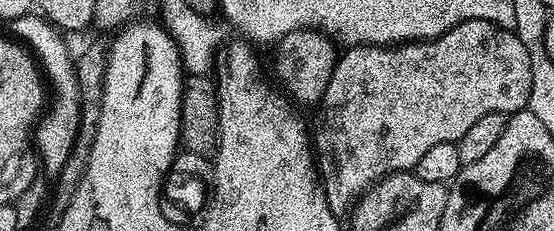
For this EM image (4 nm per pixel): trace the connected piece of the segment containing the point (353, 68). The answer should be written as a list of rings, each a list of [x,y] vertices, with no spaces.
[[[472,19],[452,27],[444,35],[433,37],[430,41],[408,41],[405,45],[355,45],[347,48],[339,56],[334,64],[332,79],[324,91],[320,102],[318,113],[318,126],[312,129],[312,145],[316,150],[316,168],[320,174],[322,189],[326,192],[328,207],[332,212],[342,215],[344,211],[353,210],[356,199],[361,197],[367,189],[378,184],[382,178],[390,173],[405,173],[413,170],[416,163],[436,143],[458,142],[479,121],[483,115],[493,113],[519,113],[521,109],[527,108],[530,103],[530,92],[532,91],[532,63],[530,52],[520,43],[513,29],[505,29],[503,25],[497,25],[484,19]]]

